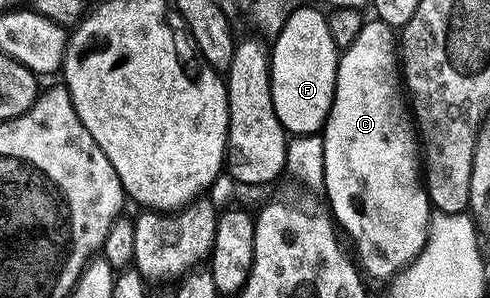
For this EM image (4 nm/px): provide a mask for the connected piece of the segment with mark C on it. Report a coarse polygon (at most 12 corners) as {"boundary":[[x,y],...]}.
{"boundary":[[377,17],[342,48],[322,190],[368,280],[423,251],[433,208]]}

